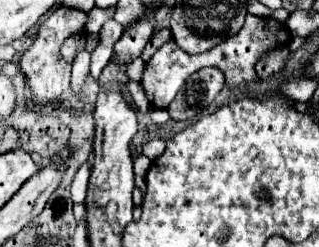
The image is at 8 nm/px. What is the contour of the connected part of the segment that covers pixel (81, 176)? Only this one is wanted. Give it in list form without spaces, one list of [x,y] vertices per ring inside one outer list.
[[[86,161],[76,177],[74,177],[74,183],[71,184],[71,199],[74,199],[74,203],[83,203],[86,199],[86,191],[88,191],[88,179],[90,179],[90,161]]]

